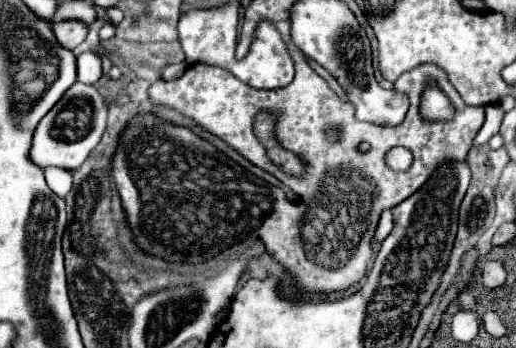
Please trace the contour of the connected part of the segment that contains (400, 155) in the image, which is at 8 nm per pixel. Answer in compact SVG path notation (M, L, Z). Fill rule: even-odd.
M393 147L387 155L385 155L385 163L393 169L393 171L407 171L413 163L413 153L405 147Z

